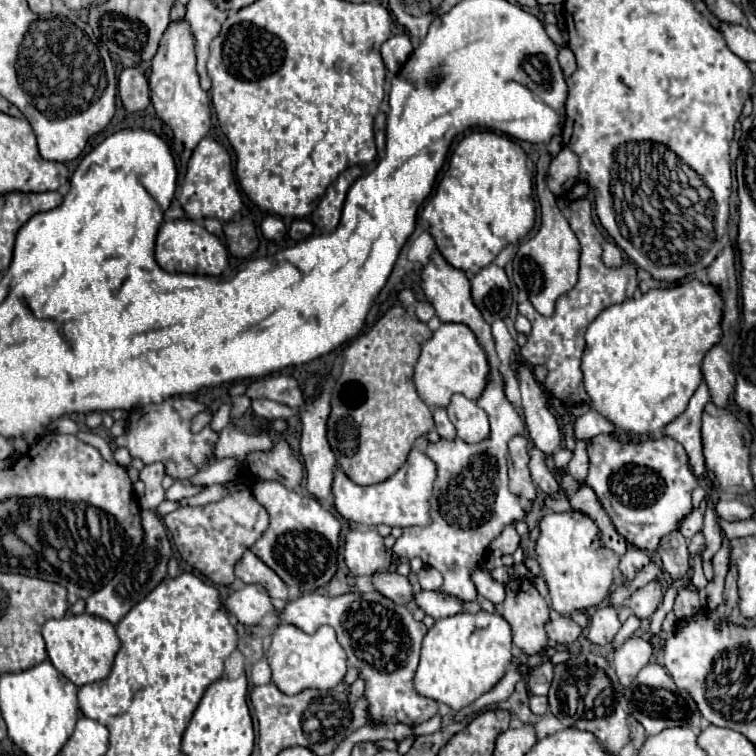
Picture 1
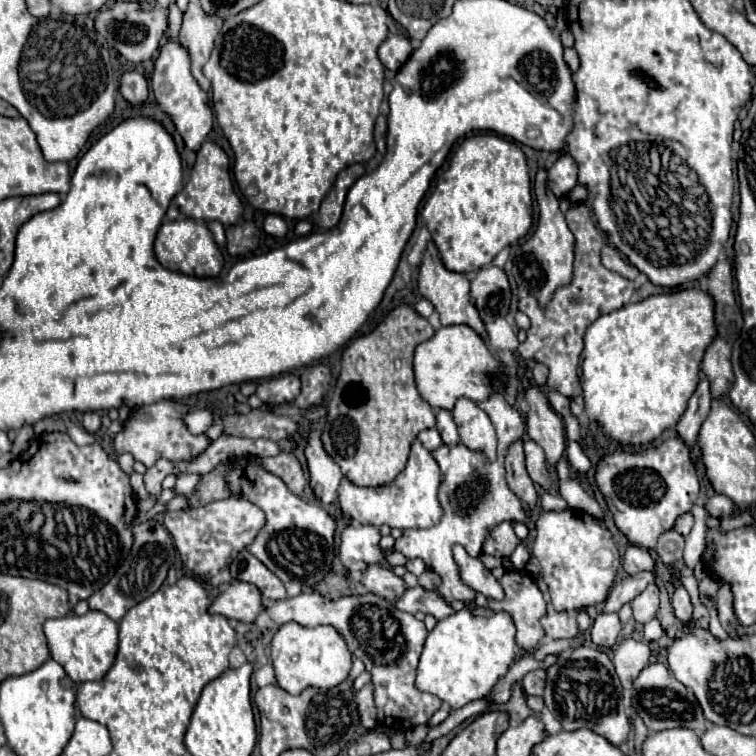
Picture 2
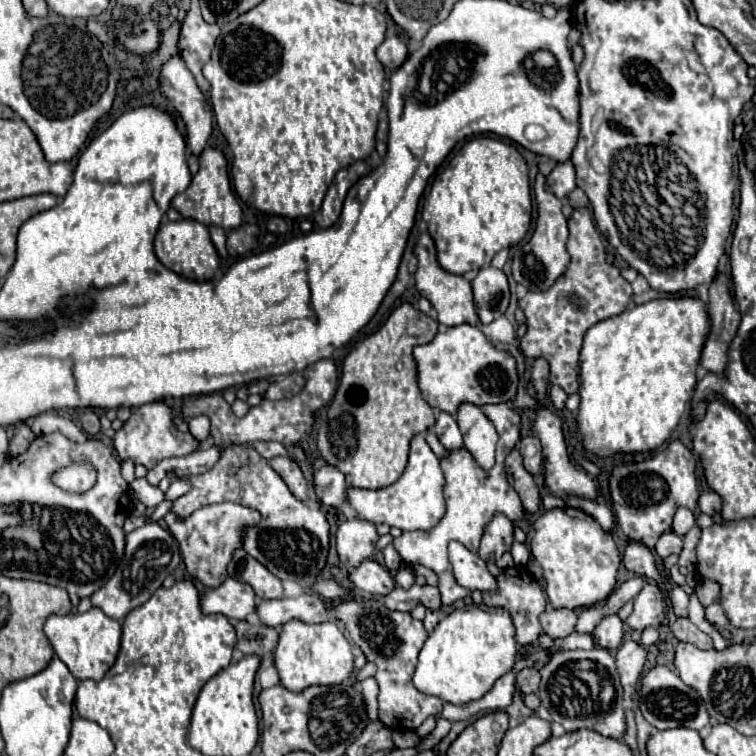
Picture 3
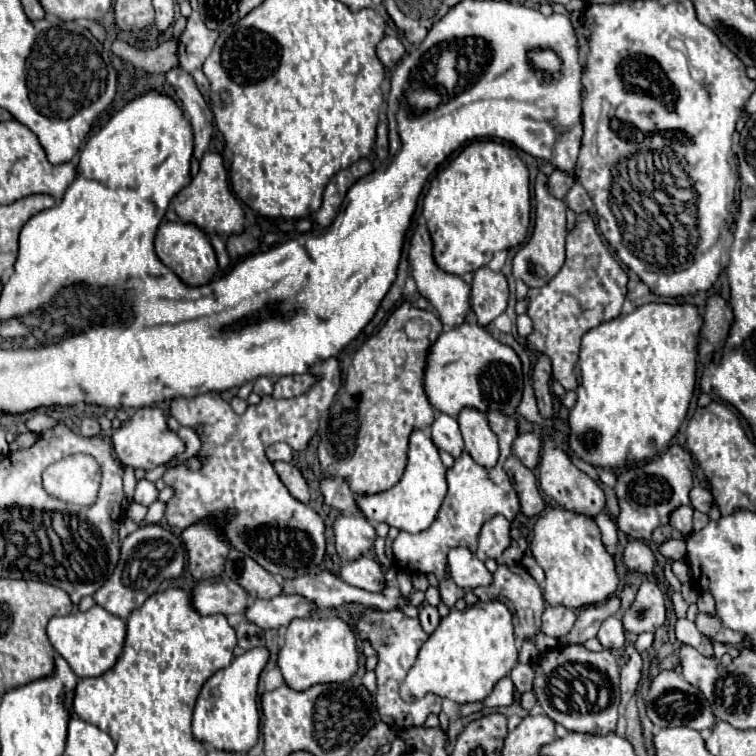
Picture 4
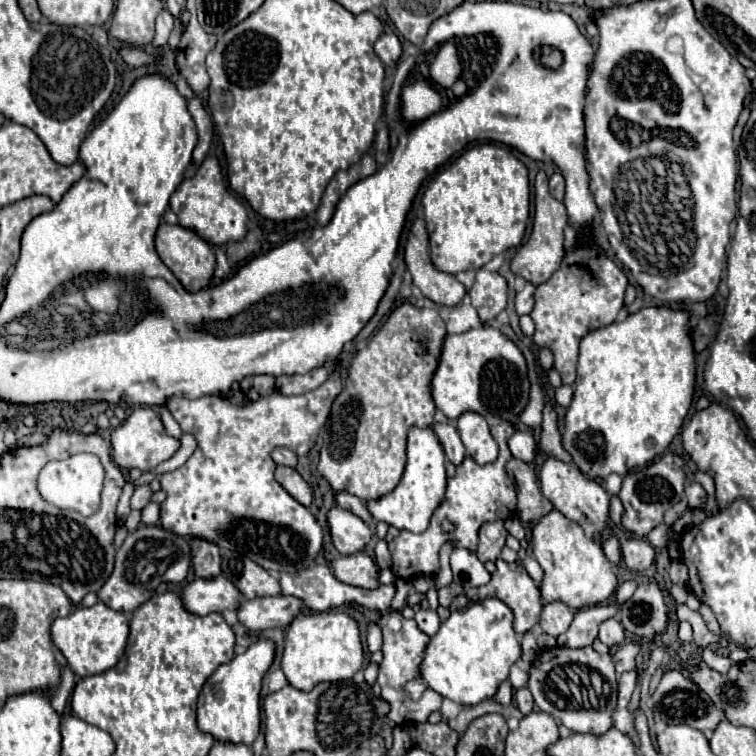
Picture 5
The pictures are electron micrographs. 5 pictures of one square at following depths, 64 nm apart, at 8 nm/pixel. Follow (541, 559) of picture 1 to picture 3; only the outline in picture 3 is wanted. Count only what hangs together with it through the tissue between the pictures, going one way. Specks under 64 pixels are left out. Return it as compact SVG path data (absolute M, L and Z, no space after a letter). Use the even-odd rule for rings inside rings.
M578 508L546 510L534 522L534 538L530 542L534 560L544 570L546 596L554 608L582 608L604 602L616 588L616 572L620 556L610 534Z

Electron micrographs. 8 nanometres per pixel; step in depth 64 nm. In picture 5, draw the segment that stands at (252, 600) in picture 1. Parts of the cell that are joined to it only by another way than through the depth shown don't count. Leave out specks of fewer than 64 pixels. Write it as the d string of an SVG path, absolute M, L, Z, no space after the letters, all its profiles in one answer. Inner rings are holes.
M222 574L210 580L194 578L188 586L182 588L184 608L198 616L206 616L210 612L236 610L238 602L238 588L228 578L222 578Z

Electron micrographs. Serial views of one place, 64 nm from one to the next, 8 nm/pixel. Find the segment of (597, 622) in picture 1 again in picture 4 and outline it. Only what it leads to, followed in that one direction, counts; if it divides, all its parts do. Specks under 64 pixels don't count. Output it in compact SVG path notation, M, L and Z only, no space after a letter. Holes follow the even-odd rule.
M610 616L602 622L600 632L598 632L598 640L606 650L612 650L612 652L620 652L626 646L624 626L618 616Z

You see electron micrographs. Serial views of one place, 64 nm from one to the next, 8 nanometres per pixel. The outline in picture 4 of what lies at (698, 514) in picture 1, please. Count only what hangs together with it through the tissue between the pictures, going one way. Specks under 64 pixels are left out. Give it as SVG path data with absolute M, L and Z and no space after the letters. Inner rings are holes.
M690 506L676 508L670 516L670 526L676 528L682 536L690 534L690 530L692 530L692 508Z

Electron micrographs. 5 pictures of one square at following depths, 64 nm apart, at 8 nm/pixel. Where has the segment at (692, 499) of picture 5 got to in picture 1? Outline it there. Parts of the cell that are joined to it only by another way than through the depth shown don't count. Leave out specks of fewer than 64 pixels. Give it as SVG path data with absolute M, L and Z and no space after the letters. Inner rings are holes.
M720 498L714 506L716 514L728 522L738 522L744 518L752 518L752 506L740 502L738 498Z

